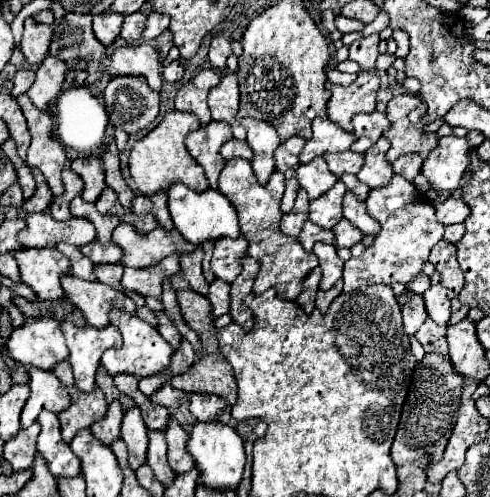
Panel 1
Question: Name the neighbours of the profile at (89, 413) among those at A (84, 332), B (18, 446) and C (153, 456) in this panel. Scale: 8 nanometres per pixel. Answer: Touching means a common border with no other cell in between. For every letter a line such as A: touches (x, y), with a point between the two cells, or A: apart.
A: touches (86, 391)
B: apart
C: apart

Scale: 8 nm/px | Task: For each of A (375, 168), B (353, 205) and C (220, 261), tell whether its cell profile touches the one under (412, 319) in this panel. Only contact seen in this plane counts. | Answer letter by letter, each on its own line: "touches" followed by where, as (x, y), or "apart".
A: apart
B: apart
C: apart

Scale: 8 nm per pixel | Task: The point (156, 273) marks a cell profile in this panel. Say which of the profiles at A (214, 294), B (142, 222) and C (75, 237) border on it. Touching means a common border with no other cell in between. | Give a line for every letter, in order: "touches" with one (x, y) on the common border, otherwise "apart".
A: apart
B: apart
C: apart

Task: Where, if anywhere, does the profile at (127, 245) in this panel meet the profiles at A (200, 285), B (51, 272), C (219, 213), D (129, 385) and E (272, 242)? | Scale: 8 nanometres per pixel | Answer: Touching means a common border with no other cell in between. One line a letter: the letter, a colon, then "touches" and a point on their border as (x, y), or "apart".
A: touches (187, 252)
B: apart
C: touches (184, 237)
D: apart
E: apart

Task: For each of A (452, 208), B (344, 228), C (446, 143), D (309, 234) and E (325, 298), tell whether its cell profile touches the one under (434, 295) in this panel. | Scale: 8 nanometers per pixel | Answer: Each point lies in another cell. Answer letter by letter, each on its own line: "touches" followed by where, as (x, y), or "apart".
A: apart
B: apart
C: apart
D: apart
E: apart

